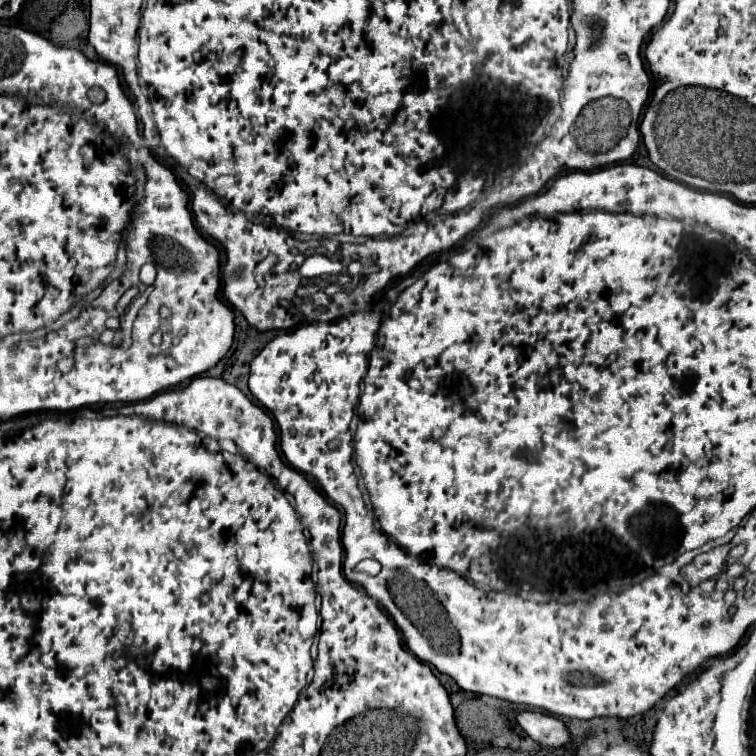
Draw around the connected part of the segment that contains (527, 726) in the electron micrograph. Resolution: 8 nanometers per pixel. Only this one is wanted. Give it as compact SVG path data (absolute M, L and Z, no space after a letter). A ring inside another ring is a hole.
M522 710L516 714L516 722L534 742L538 742L542 746L558 748L570 740L570 734L568 734L564 722L554 716Z

